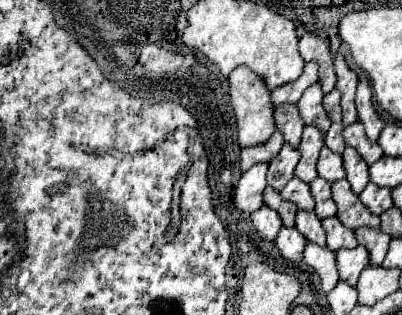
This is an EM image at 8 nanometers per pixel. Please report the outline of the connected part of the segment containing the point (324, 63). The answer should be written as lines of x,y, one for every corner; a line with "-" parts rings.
305,34
299,40
299,54
305,62
319,64
319,84
323,94
329,94
335,88
335,70
333,70
333,56
329,52
329,46
315,34

